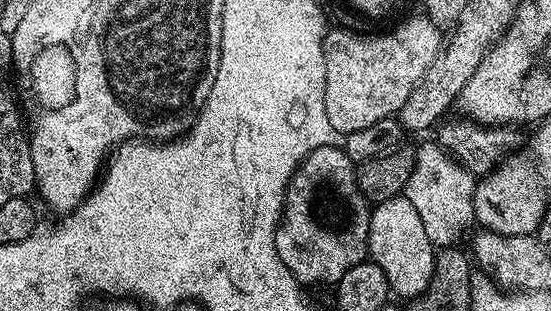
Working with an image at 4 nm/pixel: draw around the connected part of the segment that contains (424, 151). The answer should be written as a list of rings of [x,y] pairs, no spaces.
[[[431,142],[416,147],[413,172],[406,181],[403,195],[419,213],[423,227],[434,247],[451,248],[458,243],[456,241],[461,233],[474,221],[472,196],[475,193],[477,180],[438,143]]]

